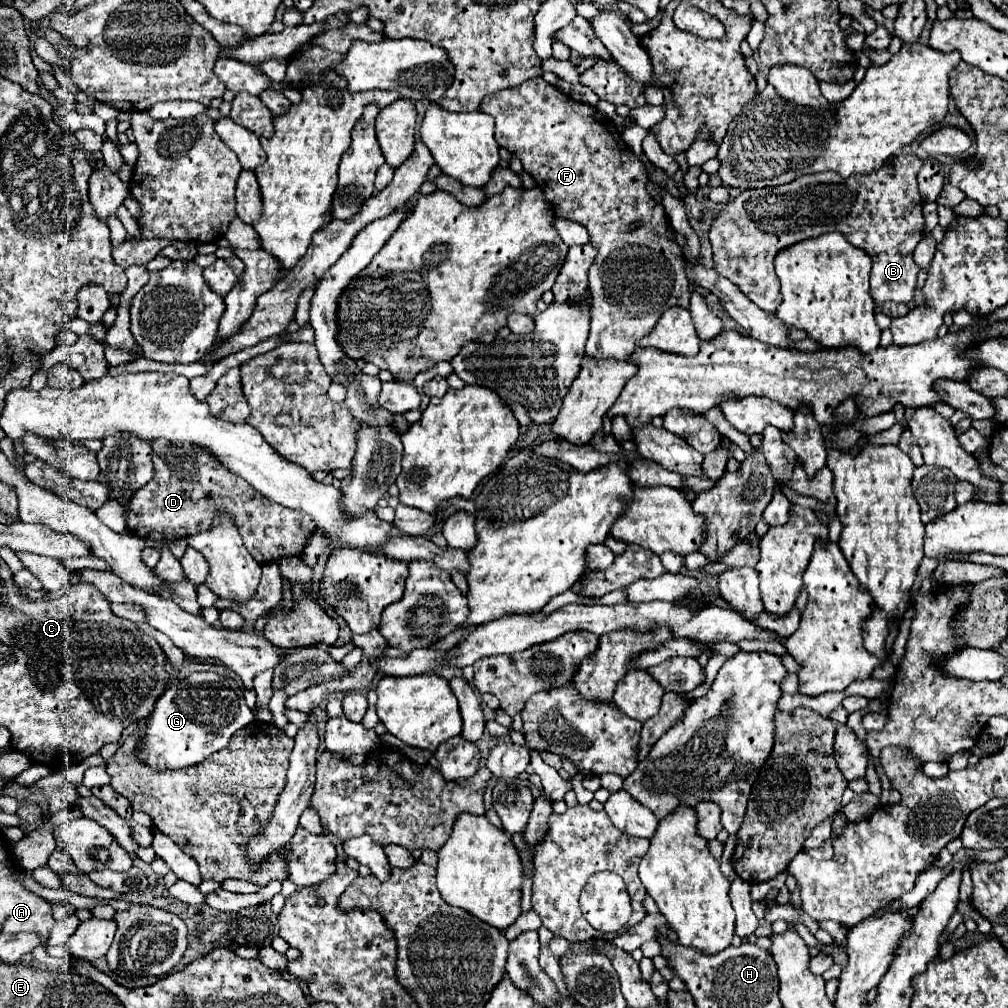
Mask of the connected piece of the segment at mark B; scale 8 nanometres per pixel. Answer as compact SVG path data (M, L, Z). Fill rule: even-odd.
M906 155L906 157L888 159L880 171L868 175L850 175L848 179L844 179L838 173L824 171L824 173L802 175L786 185L748 189L746 191L748 195L744 195L744 199L742 195L732 199L726 205L726 209L714 217L714 223L710 227L710 243L716 263L714 269L722 277L728 277L732 283L736 283L760 309L774 313L780 305L780 281L772 269L776 253L796 241L818 237L828 231L840 231L854 247L864 249L872 257L870 285L876 305L882 305L884 301L910 303L914 297L916 275L920 271L920 267L912 259L912 251L920 241L914 235L920 235L924 229L924 217L922 217L924 199L918 193L918 183L916 183L916 173L920 171L920 167L922 161L916 155Z

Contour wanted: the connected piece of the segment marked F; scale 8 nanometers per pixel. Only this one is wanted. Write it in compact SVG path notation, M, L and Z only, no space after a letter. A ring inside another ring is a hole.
M540 77L524 81L524 85L486 95L480 103L480 111L496 119L498 145L520 157L524 171L532 175L536 185L544 191L546 199L554 207L556 217L584 225L590 233L590 243L598 249L596 261L590 267L592 325L586 355L600 359L628 359L636 343L654 329L656 321L666 309L674 305L688 309L690 301L682 247L674 241L674 231L670 229L670 221L662 203L654 201L646 191L648 173L644 163L622 141L622 135L610 117L588 103L574 101L570 95ZM632 223L640 225L632 229Z

